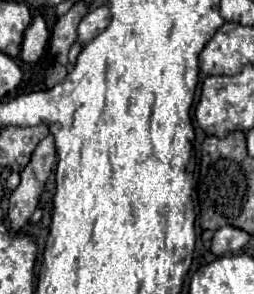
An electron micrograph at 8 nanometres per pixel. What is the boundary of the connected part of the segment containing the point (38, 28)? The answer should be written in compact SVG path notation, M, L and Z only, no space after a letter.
M41 16L33 18L31 26L27 28L27 34L25 34L25 42L31 44L31 46L23 46L21 48L21 54L45 54L45 46L49 40L49 32L47 32L47 26L45 26L45 20Z

